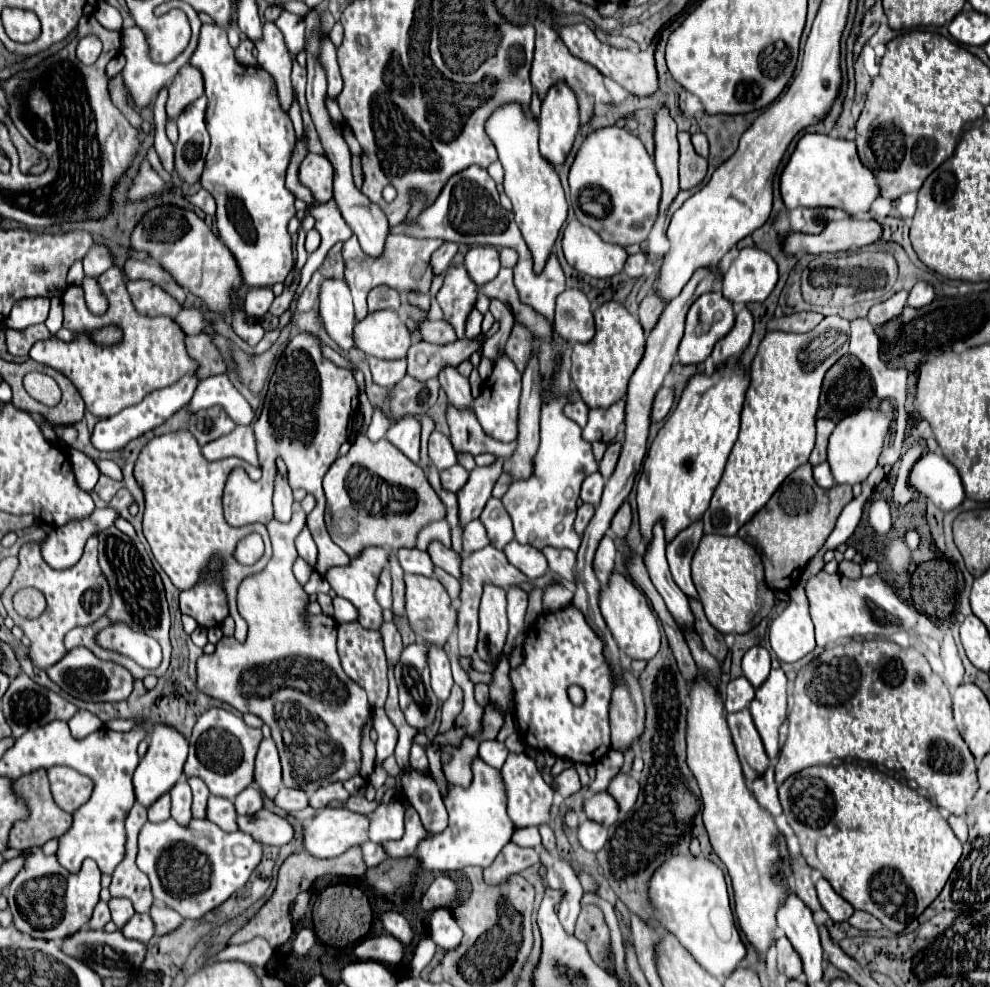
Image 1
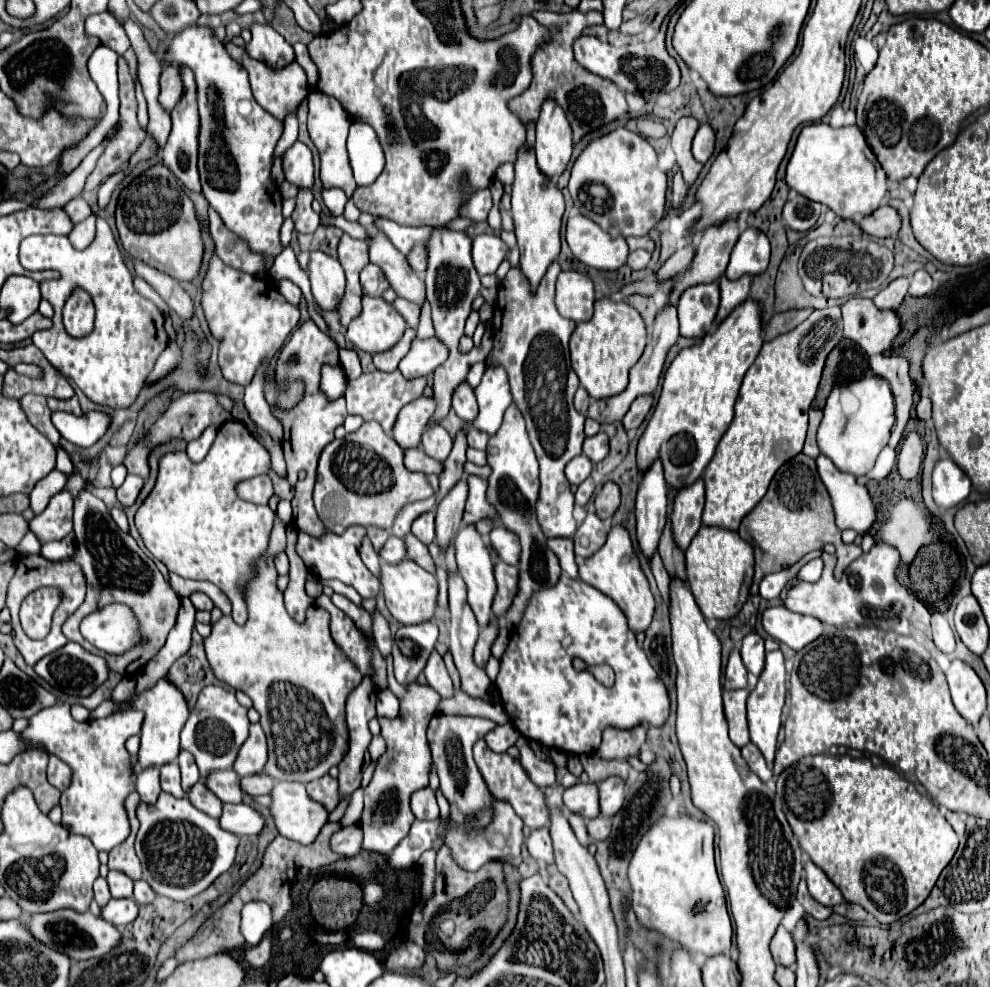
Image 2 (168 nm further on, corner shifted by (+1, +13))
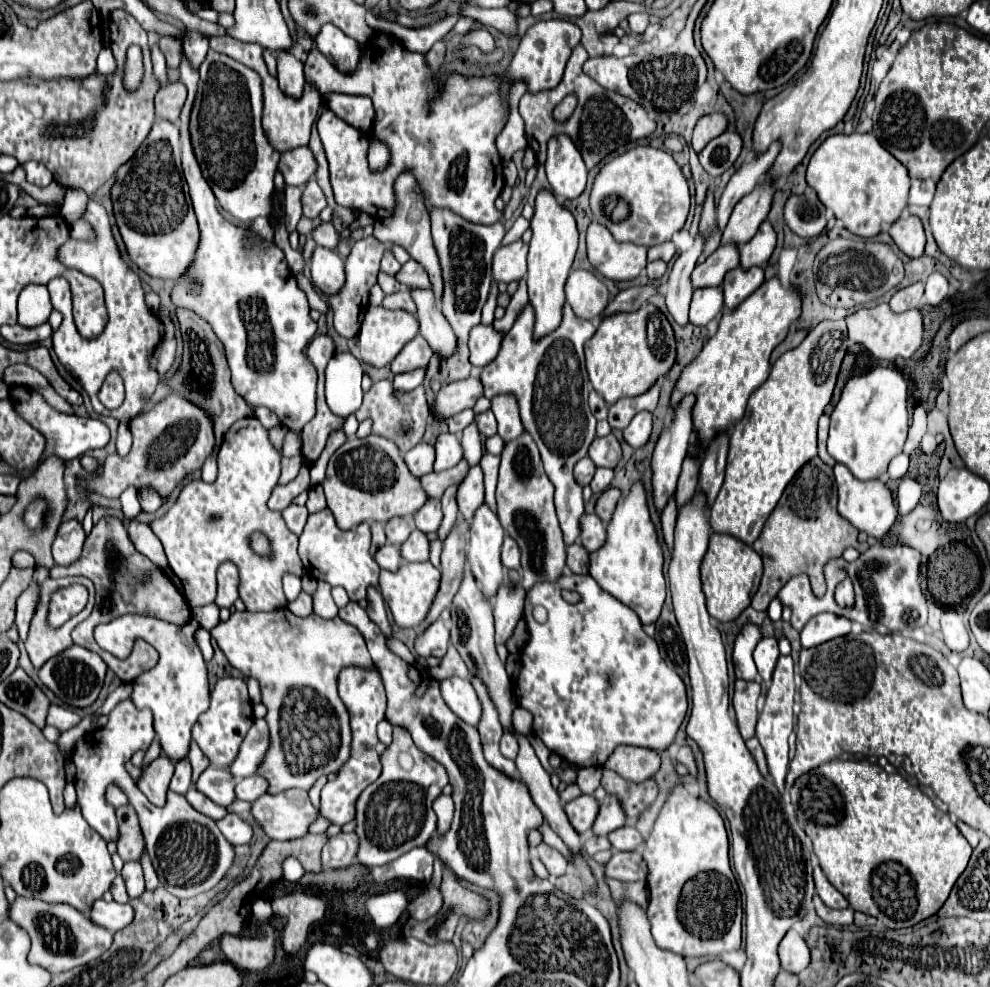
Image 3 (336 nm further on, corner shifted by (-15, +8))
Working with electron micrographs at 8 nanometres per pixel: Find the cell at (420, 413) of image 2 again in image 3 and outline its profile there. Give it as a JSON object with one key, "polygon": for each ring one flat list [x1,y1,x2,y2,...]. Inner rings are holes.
{"polygon":[[472,375,464,381,456,381,456,383,442,387,432,405,434,421,442,423,460,411,474,407,478,397,482,397,482,383,478,375]]}

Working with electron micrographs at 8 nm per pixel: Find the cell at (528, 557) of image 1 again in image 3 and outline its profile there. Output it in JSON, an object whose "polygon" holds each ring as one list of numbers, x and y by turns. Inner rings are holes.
{"polygon":[[506,535,504,545,502,545,502,565,506,569,520,569,520,547,518,543]]}

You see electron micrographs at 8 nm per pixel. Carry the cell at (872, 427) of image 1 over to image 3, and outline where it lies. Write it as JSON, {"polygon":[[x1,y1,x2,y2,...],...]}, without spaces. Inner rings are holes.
{"polygon":[[876,367,866,375,852,377,830,419,828,453,844,463,858,479,878,479,886,473,888,463,902,453,908,435,908,381,898,369,888,367]]}

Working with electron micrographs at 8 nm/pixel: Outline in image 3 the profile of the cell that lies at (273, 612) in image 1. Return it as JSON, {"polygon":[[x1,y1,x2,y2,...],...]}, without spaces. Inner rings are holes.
{"polygon":[[280,607,271,612,236,611,227,621,214,627,210,635,216,639,218,647,234,669,238,669,246,679,254,677,260,683,262,703,268,709,264,719,270,727,272,743,258,773,268,779,268,793,280,793,292,787,308,791,322,775,338,773,340,767,350,759,352,743,350,715,338,695,338,675,344,667,374,667,360,631,356,631,356,627,350,623,344,623,340,617,326,620,312,613,302,618]]}

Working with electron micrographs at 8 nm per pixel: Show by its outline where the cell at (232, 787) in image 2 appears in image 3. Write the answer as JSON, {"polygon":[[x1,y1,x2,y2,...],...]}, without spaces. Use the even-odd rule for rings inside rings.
{"polygon":[[208,767,198,783,196,789,202,791,206,797,210,797,214,803,228,807,236,801,236,781,228,769,218,769,218,767]]}

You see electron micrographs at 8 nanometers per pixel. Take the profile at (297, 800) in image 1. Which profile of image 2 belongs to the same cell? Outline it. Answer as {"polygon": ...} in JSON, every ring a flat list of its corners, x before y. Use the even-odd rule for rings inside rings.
{"polygon":[[254,774,254,776,244,776,240,778,240,788,244,794,258,796,258,794,268,794,276,782,268,774]]}

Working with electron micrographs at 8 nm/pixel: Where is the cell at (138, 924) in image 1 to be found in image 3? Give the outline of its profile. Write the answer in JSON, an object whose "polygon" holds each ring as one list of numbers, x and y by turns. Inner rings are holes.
{"polygon":[[98,899,90,911,90,917,96,921,96,925,106,927,108,931,116,933,134,921,134,909,130,903,120,905,114,901,106,903,104,899]]}

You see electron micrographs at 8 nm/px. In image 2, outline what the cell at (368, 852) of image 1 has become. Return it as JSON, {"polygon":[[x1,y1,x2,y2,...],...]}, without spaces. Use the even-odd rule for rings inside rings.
{"polygon":[[350,824,334,832,334,836,330,838,330,850,342,854,342,858,356,856,360,852,360,842,362,842,360,828,356,828,356,824]]}

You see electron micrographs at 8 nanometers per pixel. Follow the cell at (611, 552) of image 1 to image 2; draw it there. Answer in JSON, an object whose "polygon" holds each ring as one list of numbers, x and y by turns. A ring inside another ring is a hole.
{"polygon":[[588,512,588,516,584,518,584,522,578,526,578,530,574,534,576,556,588,558,590,554,594,554,604,544,606,534,608,534,606,524,594,512]]}

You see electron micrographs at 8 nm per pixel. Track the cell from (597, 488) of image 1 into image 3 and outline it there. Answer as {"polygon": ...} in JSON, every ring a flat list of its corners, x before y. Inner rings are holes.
{"polygon":[[590,457,580,459,580,461,576,463,576,467,574,467,574,477,576,477,576,481,578,481,582,487,590,485,594,473,596,473,596,465,590,461]]}

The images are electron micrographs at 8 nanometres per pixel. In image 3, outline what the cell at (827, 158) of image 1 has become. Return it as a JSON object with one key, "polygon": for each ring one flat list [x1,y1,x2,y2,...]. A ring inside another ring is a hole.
{"polygon":[[874,133,830,135,814,151,808,163,806,181,820,201,834,211,836,219,860,237,874,237,882,231,882,225,894,223,906,207,910,189,906,167,880,145]]}

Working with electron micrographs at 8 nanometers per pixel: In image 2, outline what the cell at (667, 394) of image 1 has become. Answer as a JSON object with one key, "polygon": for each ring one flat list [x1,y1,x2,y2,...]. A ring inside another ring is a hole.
{"polygon":[[640,396,640,398,636,398,632,402,632,406,630,406,630,410,626,412,626,416,622,418,624,430,628,432,632,428,638,428,644,422,646,414,650,412,650,408,652,408,652,396]]}

